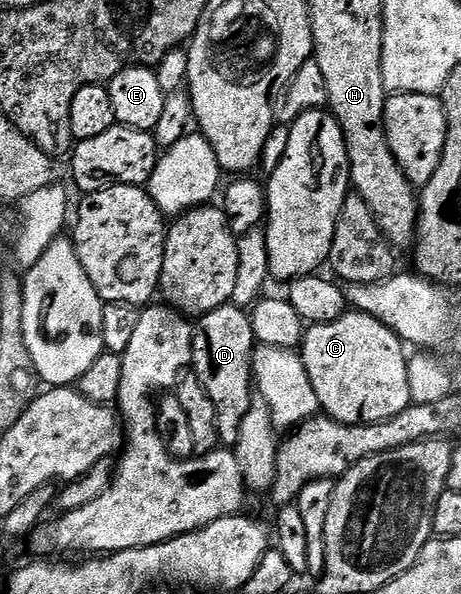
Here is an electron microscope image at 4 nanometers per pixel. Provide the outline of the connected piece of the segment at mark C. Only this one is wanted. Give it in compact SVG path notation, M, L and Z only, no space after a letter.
M347 310L340 321L313 324L300 344L308 381L316 389L318 406L338 423L388 421L411 405L408 389L408 354L398 334L376 317Z

